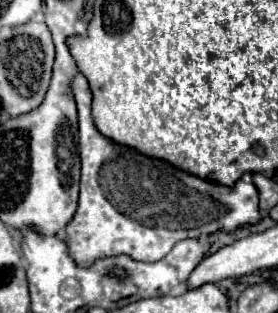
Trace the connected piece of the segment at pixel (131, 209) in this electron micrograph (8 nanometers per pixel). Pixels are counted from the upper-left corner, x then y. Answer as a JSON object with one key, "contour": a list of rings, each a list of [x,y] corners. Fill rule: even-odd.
{"contour":[[[80,73],[74,77],[74,99],[80,125],[80,201],[74,219],[64,229],[64,243],[68,245],[68,255],[76,265],[90,267],[94,259],[118,255],[128,255],[134,261],[158,261],[182,239],[198,239],[200,235],[212,235],[214,231],[234,231],[242,225],[254,225],[262,219],[258,209],[258,189],[250,179],[240,179],[230,189],[224,185],[202,181],[172,165],[158,165],[164,161],[144,157],[102,137],[94,127],[90,115],[92,97],[88,81],[84,81]]]}

